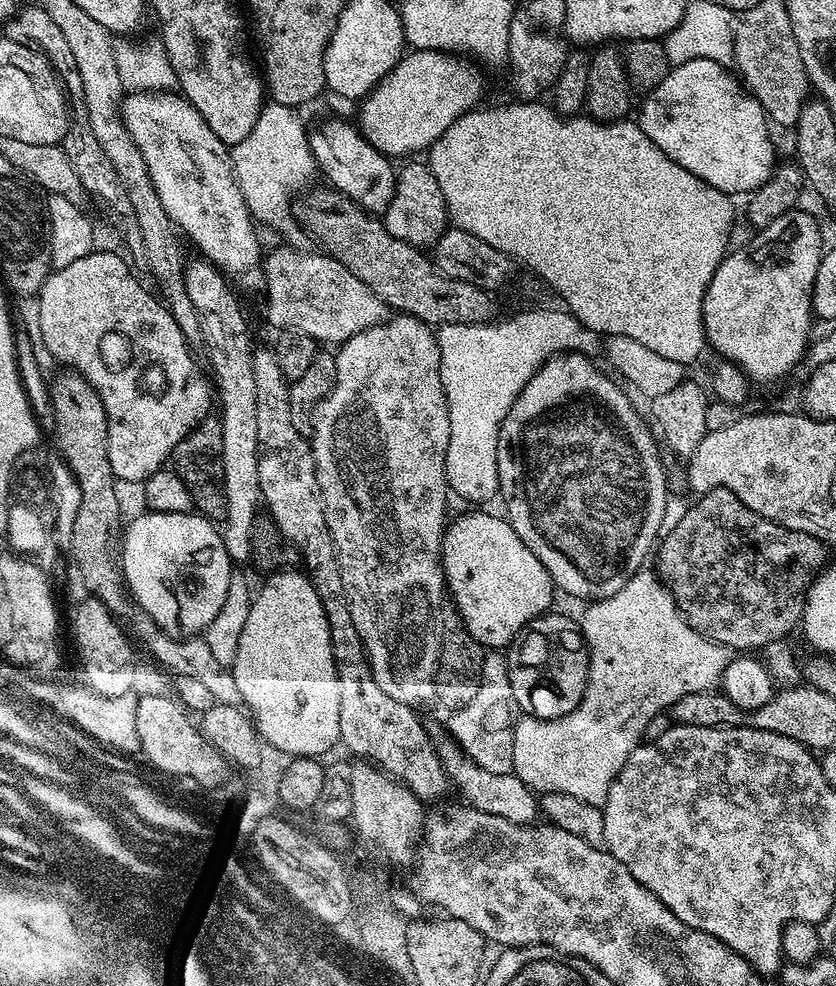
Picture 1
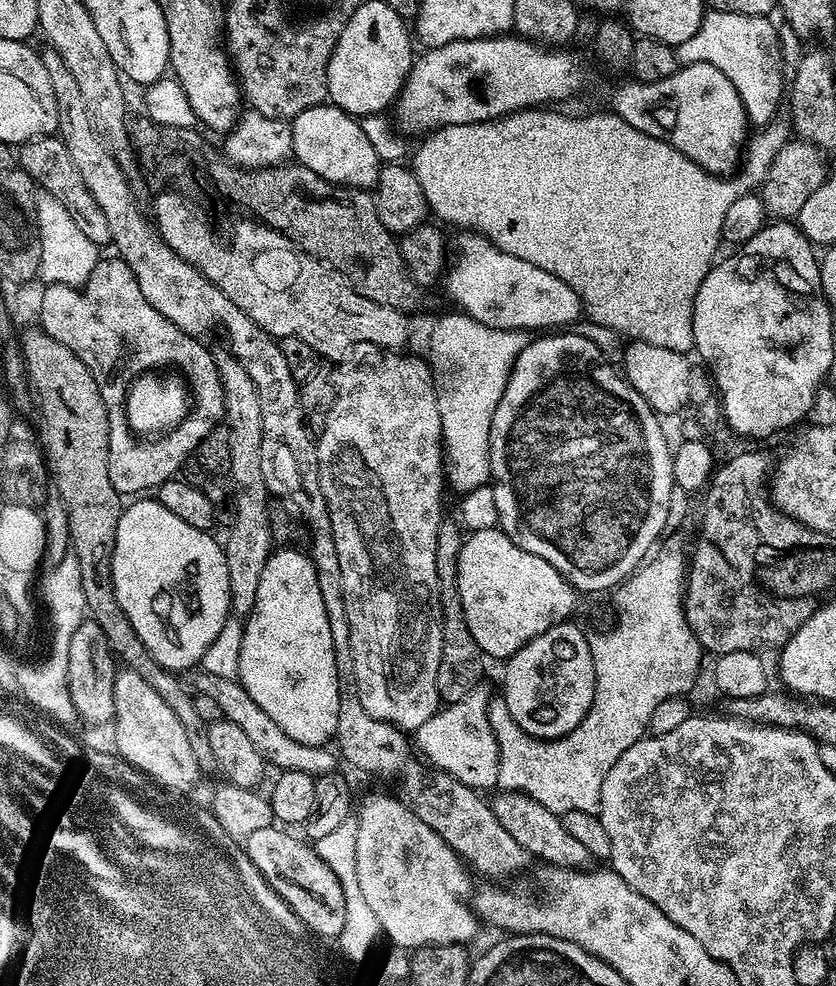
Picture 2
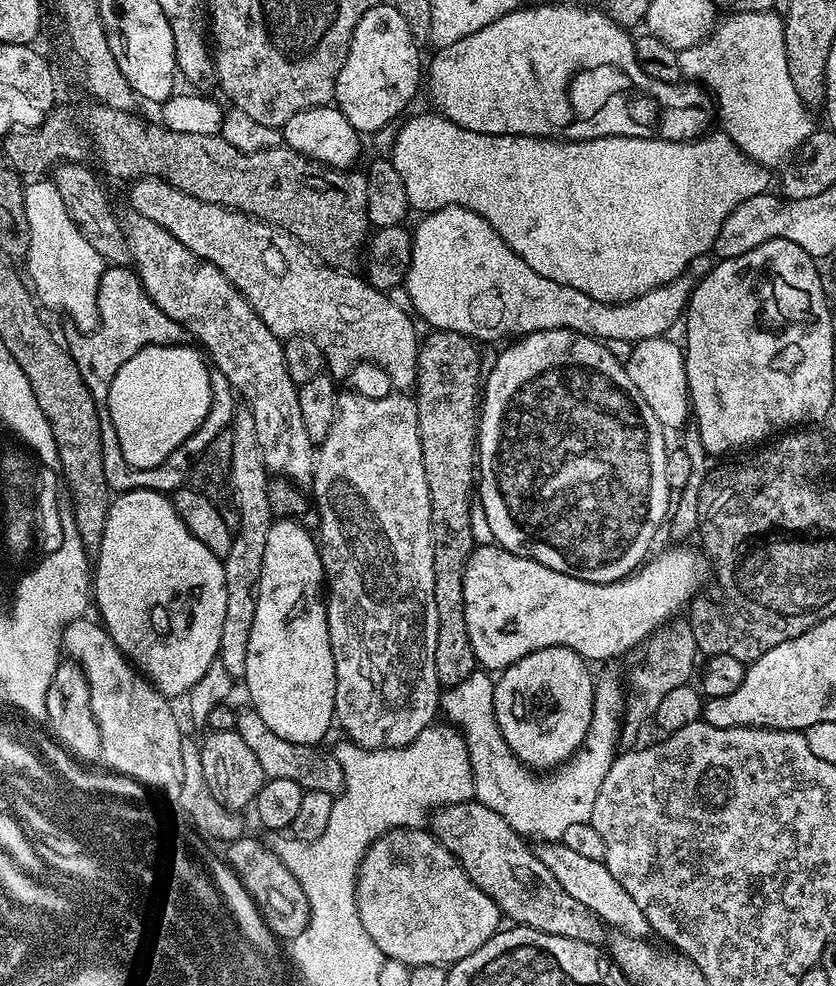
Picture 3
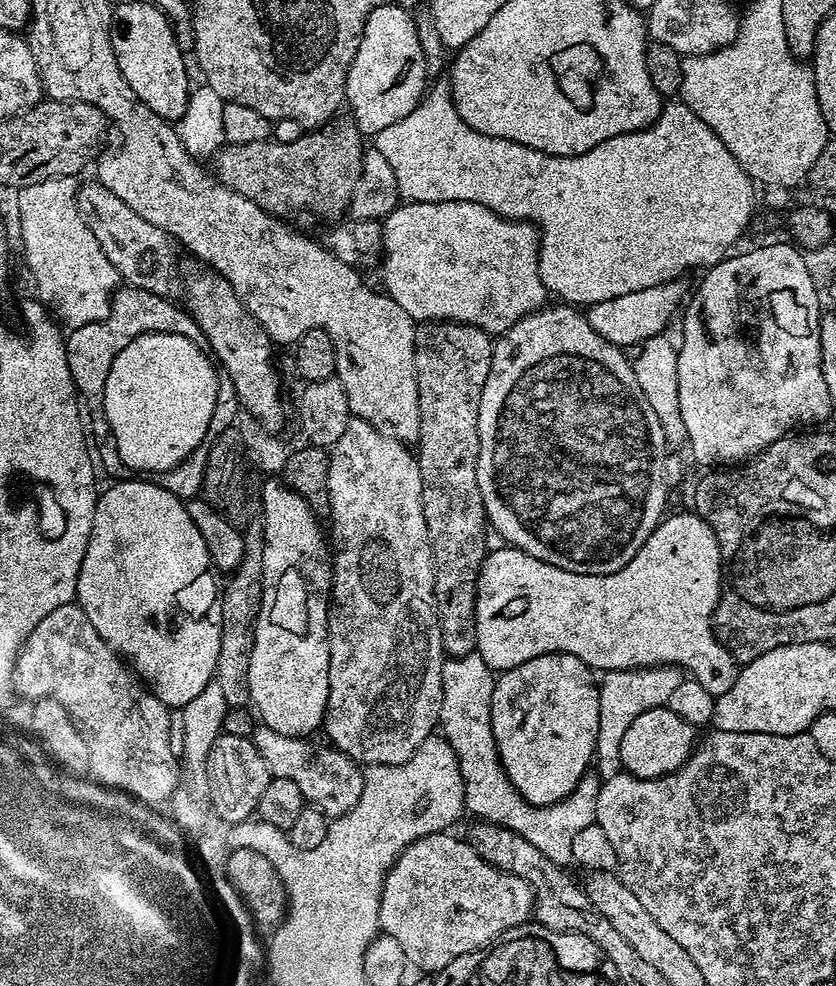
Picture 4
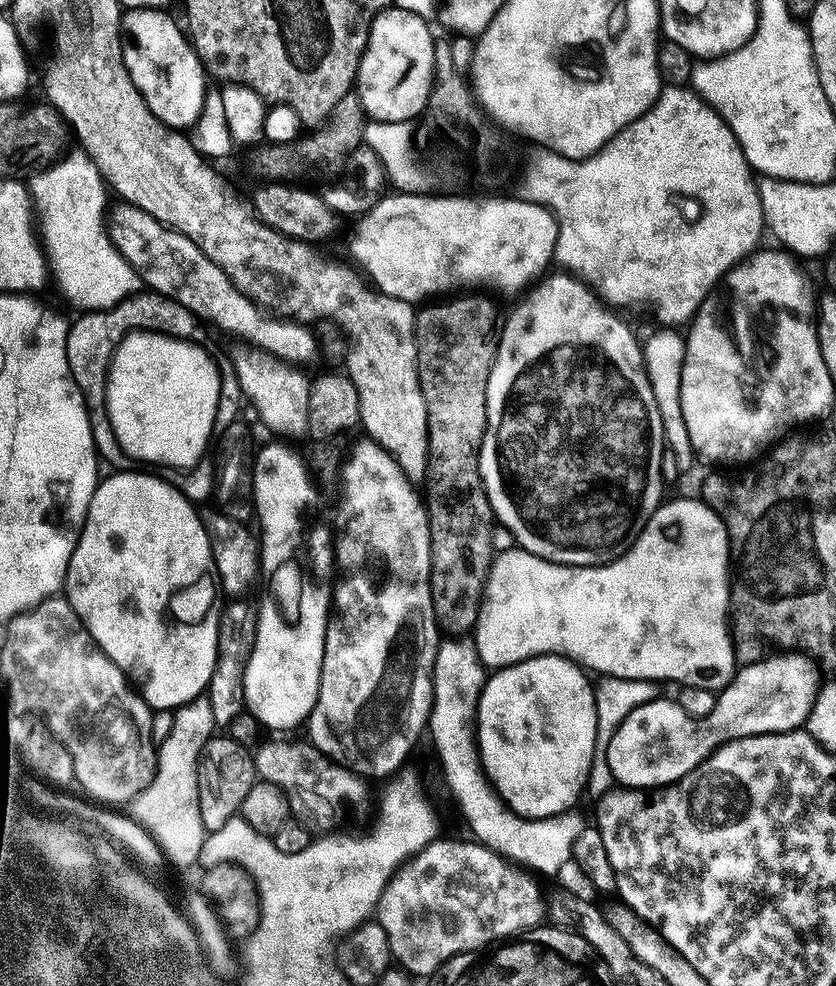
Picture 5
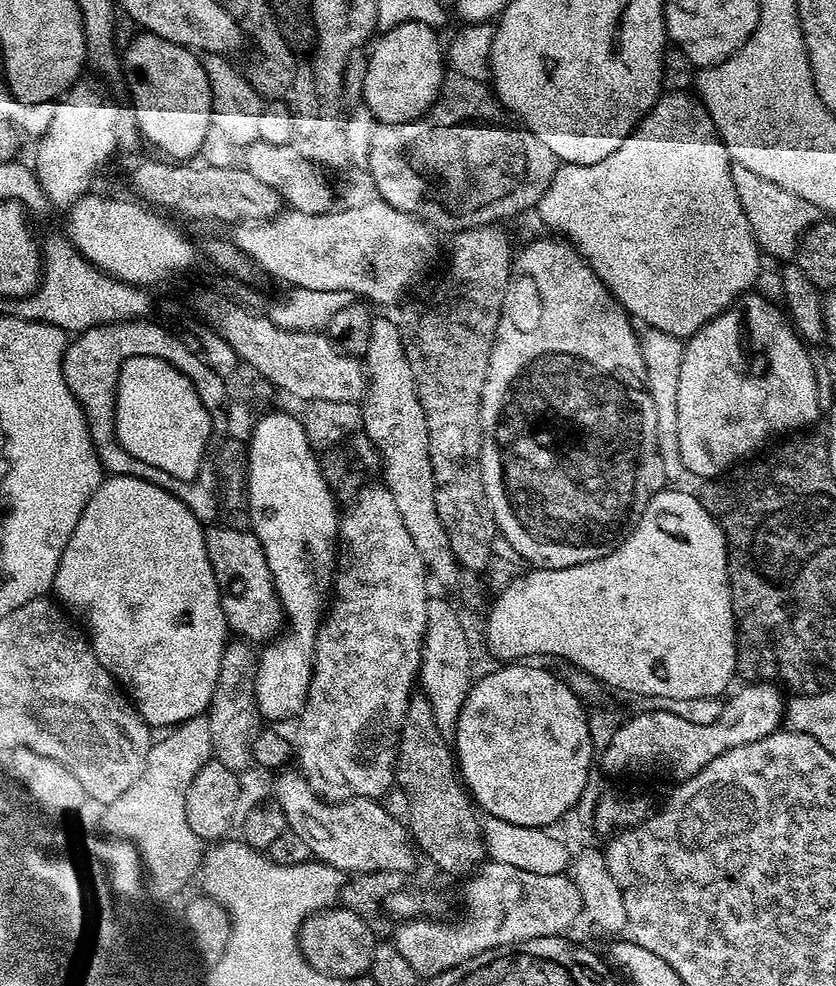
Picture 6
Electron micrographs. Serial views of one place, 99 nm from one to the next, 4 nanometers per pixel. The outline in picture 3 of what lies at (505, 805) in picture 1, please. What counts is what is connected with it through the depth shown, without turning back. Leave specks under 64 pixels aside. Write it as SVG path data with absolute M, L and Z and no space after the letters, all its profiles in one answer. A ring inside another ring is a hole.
M548 842L543 847L545 848L539 849L538 855L546 862L546 866L550 866L550 870L554 870L554 878L562 882L562 890L578 898L582 906L596 913L601 920L621 928L621 933L637 938L649 935L650 925L646 914L640 909L638 902L634 902L634 898L624 889L622 882L618 882L618 878L610 872L605 861L586 858L563 842Z

